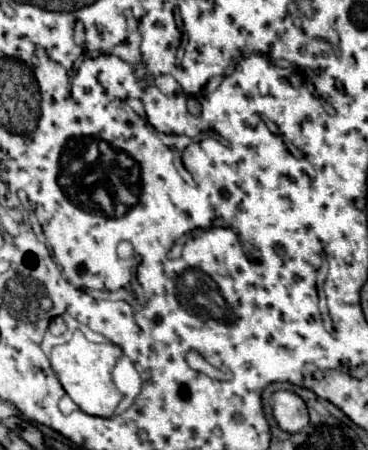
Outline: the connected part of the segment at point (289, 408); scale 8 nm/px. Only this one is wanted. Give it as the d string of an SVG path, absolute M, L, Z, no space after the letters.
M293 391L273 393L273 417L279 423L279 427L287 433L299 433L309 423L305 403Z

